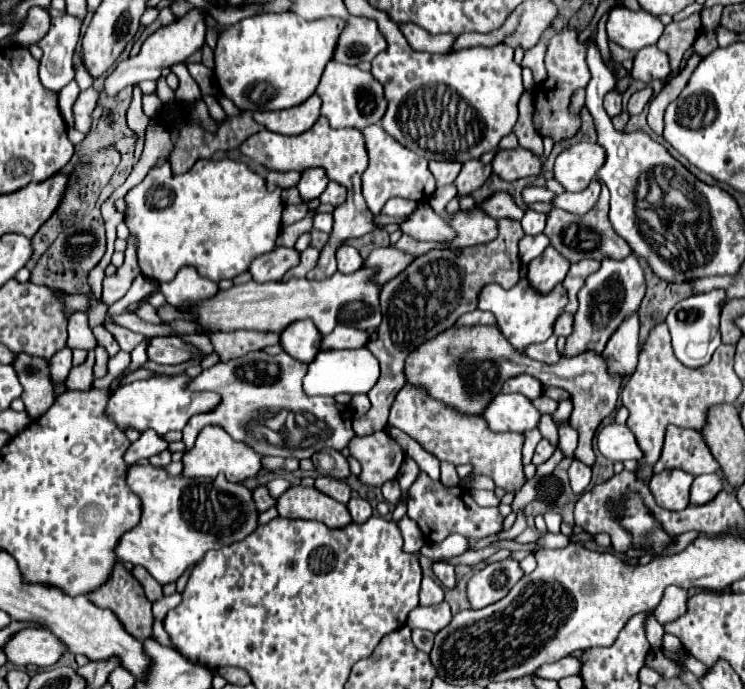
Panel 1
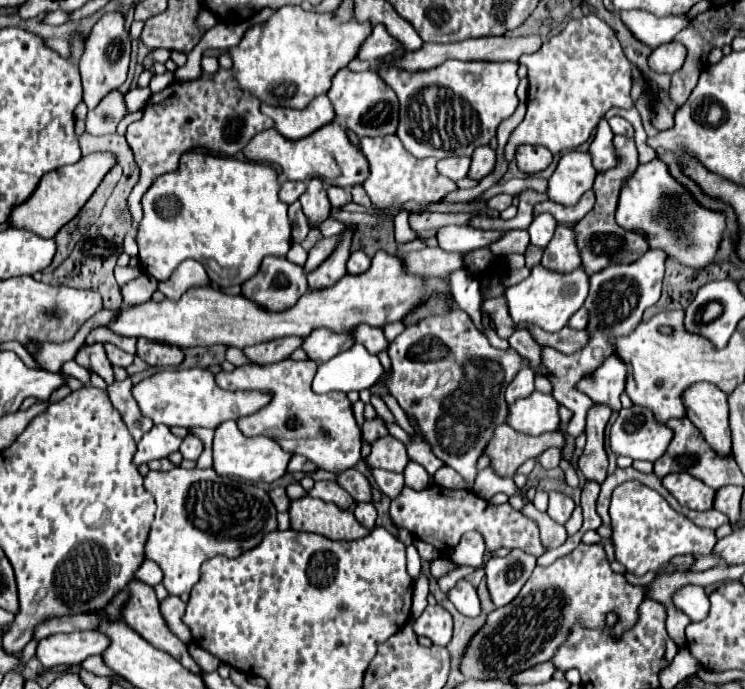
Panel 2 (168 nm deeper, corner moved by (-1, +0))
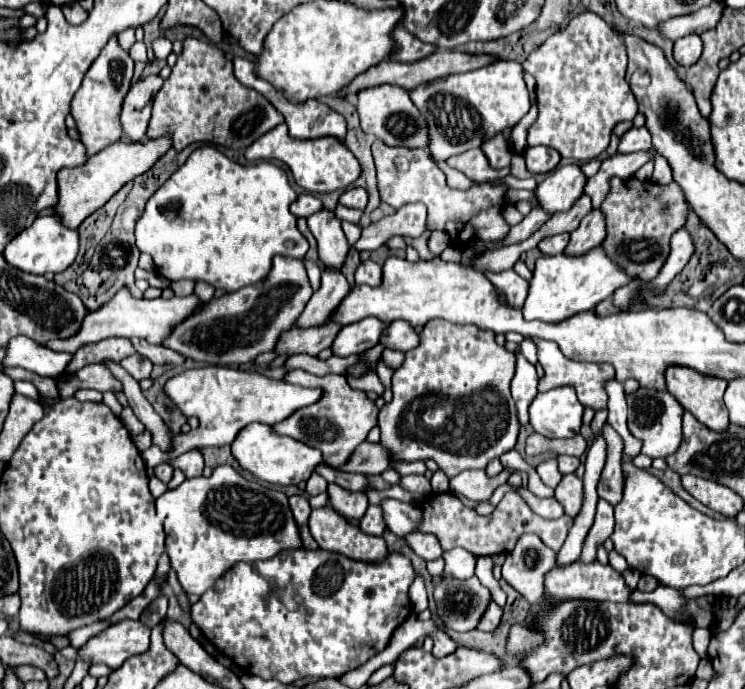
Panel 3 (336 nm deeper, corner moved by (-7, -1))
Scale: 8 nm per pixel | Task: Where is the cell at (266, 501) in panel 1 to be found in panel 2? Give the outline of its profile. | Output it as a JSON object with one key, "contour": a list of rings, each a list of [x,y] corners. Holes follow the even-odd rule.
{"contour":[[[274,488],[268,494],[270,494],[270,498],[272,498],[272,502],[274,502],[274,506],[276,506],[278,512],[286,512],[288,510],[290,498],[286,496],[286,490],[284,488]]]}

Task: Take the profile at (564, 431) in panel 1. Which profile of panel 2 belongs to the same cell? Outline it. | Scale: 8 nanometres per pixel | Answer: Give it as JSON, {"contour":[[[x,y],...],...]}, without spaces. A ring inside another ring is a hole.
{"contour":[[[648,250],[642,254],[636,262],[632,264],[618,264],[618,266],[608,266],[602,268],[600,272],[590,276],[590,292],[584,302],[584,308],[588,310],[588,342],[580,350],[572,354],[562,354],[554,348],[544,348],[542,350],[542,364],[550,372],[550,382],[554,386],[552,396],[558,400],[558,404],[566,406],[572,410],[572,418],[566,424],[566,434],[568,436],[580,436],[584,432],[586,424],[586,412],[592,406],[592,400],[586,394],[580,394],[574,384],[584,378],[586,374],[594,372],[602,362],[604,354],[612,354],[612,344],[610,338],[622,338],[634,332],[634,328],[642,320],[642,312],[648,306],[654,306],[660,298],[660,288],[662,288],[662,276],[664,276],[664,260],[666,254],[662,250]]]}

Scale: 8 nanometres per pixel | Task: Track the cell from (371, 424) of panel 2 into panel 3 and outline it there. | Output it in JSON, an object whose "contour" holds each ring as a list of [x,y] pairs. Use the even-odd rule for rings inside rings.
{"contour":[[[364,441],[364,445],[358,445],[352,457],[338,467],[340,471],[346,473],[362,473],[362,475],[380,475],[384,469],[388,469],[388,455],[384,455],[384,449],[380,449],[380,443],[372,445]]]}

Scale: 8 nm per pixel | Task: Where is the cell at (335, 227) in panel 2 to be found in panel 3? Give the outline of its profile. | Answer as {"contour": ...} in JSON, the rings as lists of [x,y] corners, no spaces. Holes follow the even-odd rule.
{"contour":[[[344,221],[342,223],[342,231],[344,231],[348,243],[354,245],[360,239],[360,235],[362,235],[362,225],[360,223],[348,223],[348,221]]]}

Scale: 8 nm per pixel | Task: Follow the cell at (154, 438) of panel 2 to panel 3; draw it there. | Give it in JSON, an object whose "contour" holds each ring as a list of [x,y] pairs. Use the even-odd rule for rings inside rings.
{"contour":[[[204,366],[202,368],[186,370],[166,383],[166,395],[174,401],[174,407],[180,409],[186,417],[198,417],[199,426],[188,433],[174,435],[174,451],[162,453],[154,447],[142,453],[146,467],[154,469],[158,463],[166,463],[178,453],[186,453],[190,449],[206,447],[222,447],[230,445],[234,437],[248,425],[248,423],[268,423],[274,425],[276,421],[288,419],[296,409],[312,405],[320,401],[322,389],[306,389],[300,385],[292,385],[284,379],[272,379],[258,371],[240,371],[232,367]]]}

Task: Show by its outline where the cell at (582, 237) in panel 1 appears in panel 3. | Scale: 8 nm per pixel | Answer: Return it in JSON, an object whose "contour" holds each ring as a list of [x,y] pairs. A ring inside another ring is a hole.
{"contour":[[[636,177],[628,181],[612,179],[612,191],[600,209],[604,209],[608,227],[608,235],[602,243],[604,251],[634,277],[652,281],[670,255],[670,237],[682,229],[688,219],[688,205],[682,189],[676,183],[668,187],[652,181],[638,183]]]}

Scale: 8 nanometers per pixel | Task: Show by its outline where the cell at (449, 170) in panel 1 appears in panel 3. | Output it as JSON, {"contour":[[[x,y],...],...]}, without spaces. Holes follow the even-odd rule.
{"contour":[[[472,149],[468,153],[450,157],[446,161],[450,167],[462,171],[468,179],[472,179],[474,183],[486,183],[486,181],[496,181],[502,179],[510,173],[510,167],[504,169],[492,169],[486,155],[482,153],[482,149]]]}

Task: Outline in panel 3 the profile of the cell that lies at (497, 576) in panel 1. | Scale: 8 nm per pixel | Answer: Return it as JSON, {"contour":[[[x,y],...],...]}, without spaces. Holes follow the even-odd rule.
{"contour":[[[520,535],[514,551],[506,553],[502,577],[526,597],[538,603],[544,595],[544,577],[556,565],[556,551],[546,547],[536,535]]]}

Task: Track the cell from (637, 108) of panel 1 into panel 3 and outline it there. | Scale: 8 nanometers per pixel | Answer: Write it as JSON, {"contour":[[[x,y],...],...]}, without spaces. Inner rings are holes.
{"contour":[[[580,13],[570,19],[564,31],[550,35],[538,49],[534,49],[522,69],[536,77],[538,95],[538,117],[528,127],[528,145],[546,145],[556,149],[562,157],[576,161],[590,161],[600,157],[610,145],[610,135],[620,121],[632,121],[638,113],[638,105],[630,85],[626,83],[626,49],[622,37],[596,13]]]}

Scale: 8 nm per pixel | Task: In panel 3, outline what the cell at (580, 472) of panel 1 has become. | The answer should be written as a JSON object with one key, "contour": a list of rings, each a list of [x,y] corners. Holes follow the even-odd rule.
{"contour":[[[600,499],[594,525],[588,533],[588,541],[584,541],[584,557],[580,557],[580,561],[594,563],[598,547],[604,545],[604,541],[612,535],[612,531],[614,531],[614,509],[612,509],[612,505],[608,505],[606,501]]]}

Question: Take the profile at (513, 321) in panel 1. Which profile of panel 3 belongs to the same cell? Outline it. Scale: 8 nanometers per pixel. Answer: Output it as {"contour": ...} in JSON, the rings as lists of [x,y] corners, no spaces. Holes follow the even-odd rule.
{"contour":[[[602,245],[590,249],[584,255],[554,255],[540,257],[536,261],[534,277],[530,281],[530,291],[522,307],[524,317],[540,321],[562,321],[576,313],[594,309],[600,301],[610,297],[616,289],[632,283],[636,277],[630,277],[620,265],[616,265],[602,249]]]}

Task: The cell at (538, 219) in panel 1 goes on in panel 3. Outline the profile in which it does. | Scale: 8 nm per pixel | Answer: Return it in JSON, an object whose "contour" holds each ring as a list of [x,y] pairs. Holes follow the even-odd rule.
{"contour":[[[564,233],[562,235],[554,235],[554,237],[546,237],[544,241],[540,241],[538,249],[544,255],[558,255],[558,253],[562,253],[566,249],[568,241],[570,241],[570,235],[564,235]]]}

